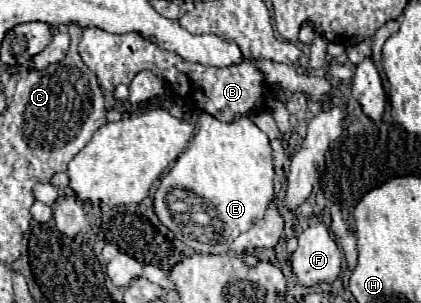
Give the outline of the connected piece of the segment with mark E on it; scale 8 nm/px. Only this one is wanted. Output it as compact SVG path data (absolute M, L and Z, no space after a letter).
M201 113L193 141L155 191L155 213L193 251L227 253L233 239L263 217L273 199L273 173L269 139L249 117L223 123Z

